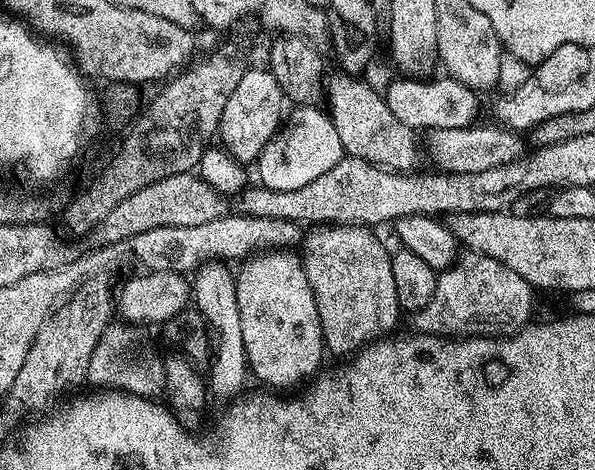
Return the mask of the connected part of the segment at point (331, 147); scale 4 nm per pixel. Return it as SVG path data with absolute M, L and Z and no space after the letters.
M300 107L286 123L287 119L264 144L259 159L254 163L260 174L259 182L272 191L302 189L310 185L310 181L322 177L322 173L330 173L330 169L345 158L342 141L325 112L323 115L316 107Z

